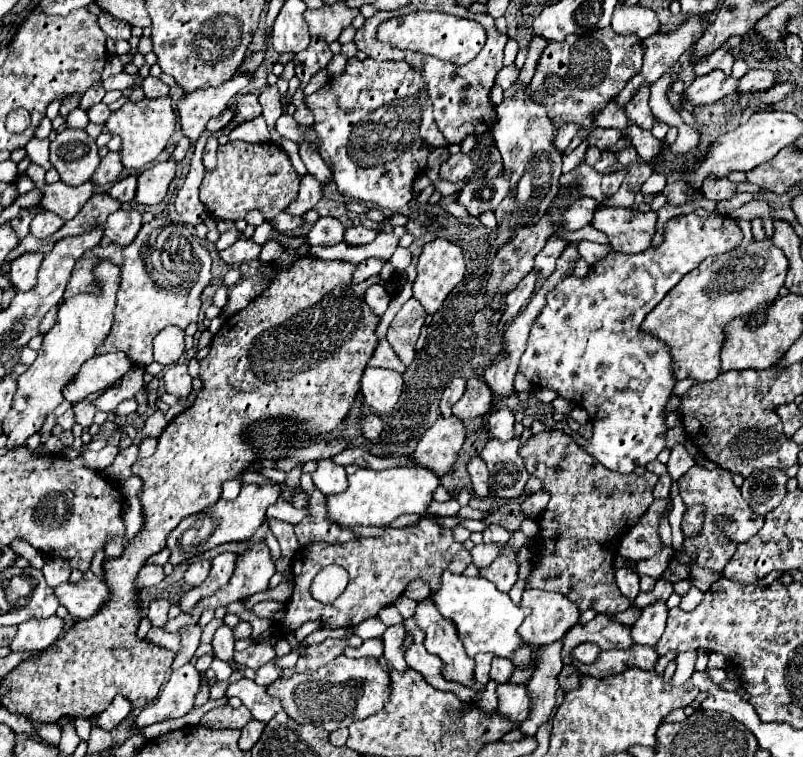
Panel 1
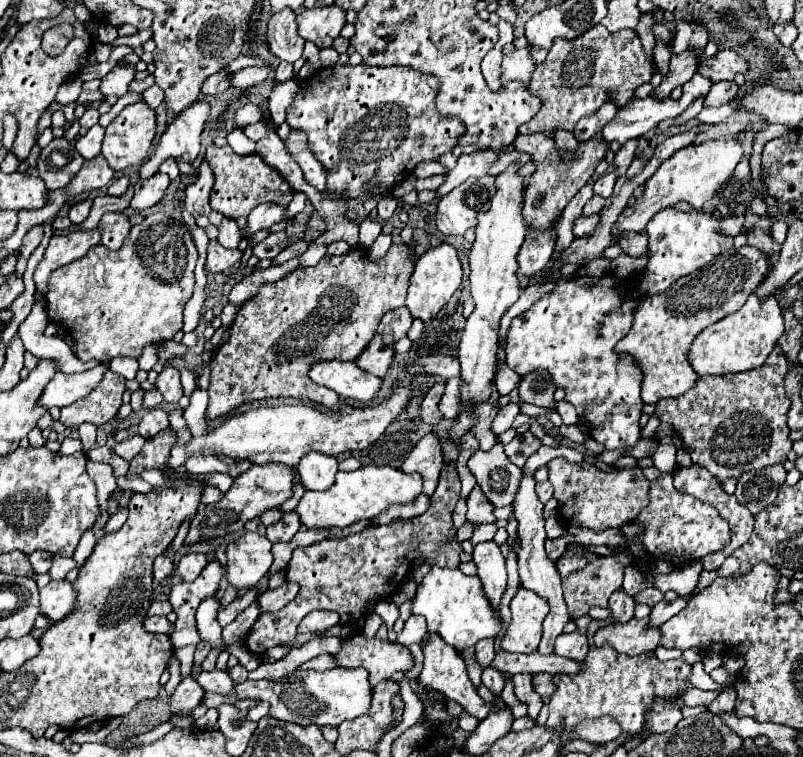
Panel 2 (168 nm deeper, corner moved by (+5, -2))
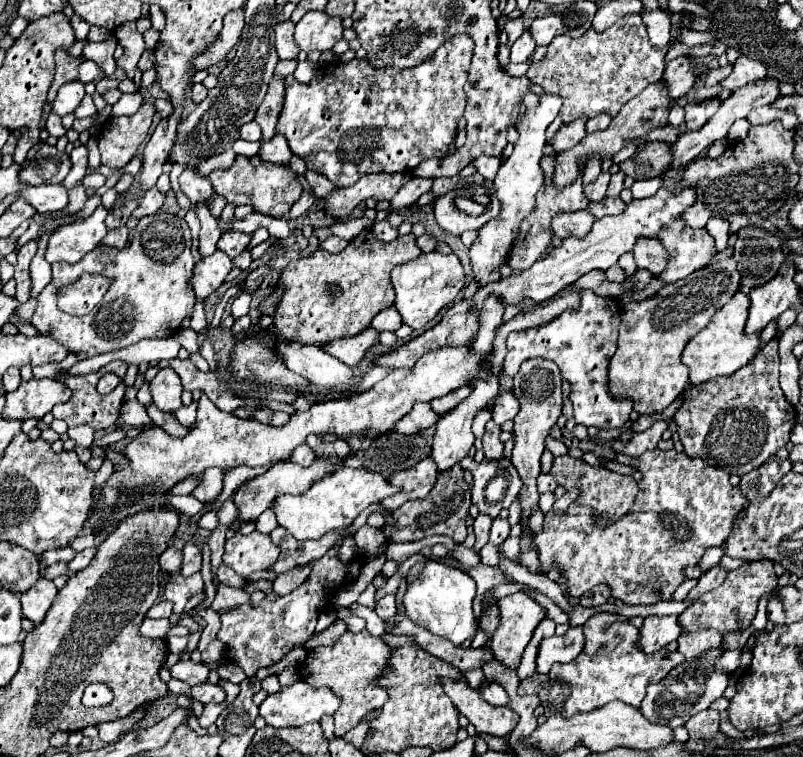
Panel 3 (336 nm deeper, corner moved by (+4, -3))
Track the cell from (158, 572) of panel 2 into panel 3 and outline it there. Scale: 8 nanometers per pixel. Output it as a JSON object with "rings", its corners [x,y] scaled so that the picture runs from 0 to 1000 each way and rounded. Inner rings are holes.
{"rings":[[[210,720],[203,733],[198,736],[198,746],[205,757],[220,757],[225,749],[225,728],[218,725],[215,720]]]}

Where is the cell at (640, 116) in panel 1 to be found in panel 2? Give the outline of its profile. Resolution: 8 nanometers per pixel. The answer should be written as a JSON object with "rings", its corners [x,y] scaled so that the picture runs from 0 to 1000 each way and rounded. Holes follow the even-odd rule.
{"rings":[[[785,185],[785,188],[780,188],[780,190],[772,196],[772,201],[767,203],[765,217],[767,217],[770,232],[780,232],[780,225],[782,225],[782,219],[785,219],[785,214],[790,211],[790,203],[792,203],[792,190],[795,190],[795,185]]]}

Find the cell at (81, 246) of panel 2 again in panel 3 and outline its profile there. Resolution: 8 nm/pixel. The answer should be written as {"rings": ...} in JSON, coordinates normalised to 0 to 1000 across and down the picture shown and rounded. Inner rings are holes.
{"rings":[[[121,273],[113,287],[101,289],[88,297],[81,297],[81,300],[73,300],[61,313],[61,326],[59,326],[56,342],[61,347],[68,347],[68,345],[96,347],[96,345],[101,345],[133,310],[133,297],[131,297],[133,284],[136,284],[136,276]]]}

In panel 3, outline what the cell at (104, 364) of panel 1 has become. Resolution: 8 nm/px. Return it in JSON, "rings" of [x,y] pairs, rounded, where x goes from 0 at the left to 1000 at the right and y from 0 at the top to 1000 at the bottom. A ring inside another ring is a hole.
{"rings":[[[39,501],[29,503],[21,517],[9,519],[4,551],[9,554],[51,554],[71,532],[88,527],[88,514],[71,501]]]}

